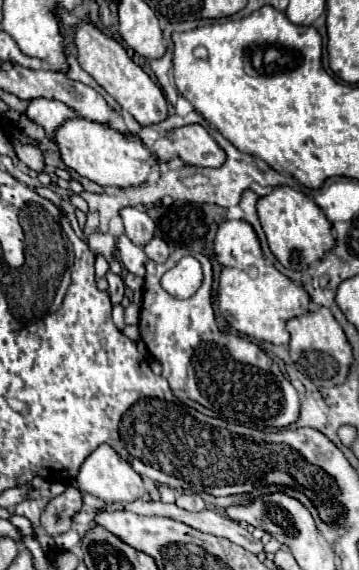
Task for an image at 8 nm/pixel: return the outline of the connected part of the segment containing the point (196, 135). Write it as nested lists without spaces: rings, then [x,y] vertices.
[[[85,118],[67,120],[55,134],[63,162],[73,168],[79,176],[97,182],[99,186],[141,186],[149,180],[149,170],[163,162],[179,158],[187,166],[197,168],[219,168],[225,162],[223,150],[207,134],[201,124],[187,124],[169,132],[169,136],[157,138],[153,144],[143,144],[135,134],[121,134],[113,126],[101,122],[89,122]]]

